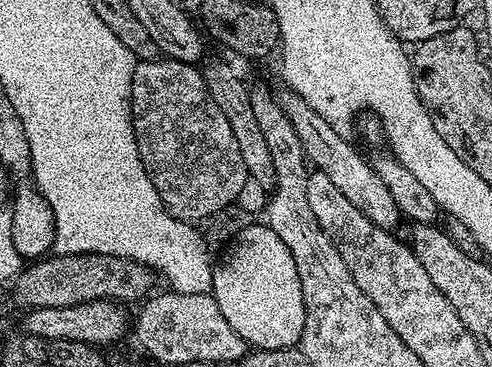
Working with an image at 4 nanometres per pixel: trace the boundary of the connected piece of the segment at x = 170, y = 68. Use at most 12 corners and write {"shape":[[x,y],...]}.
{"shape":[[135,62],[130,116],[146,176],[183,221],[248,184],[195,64]]}

